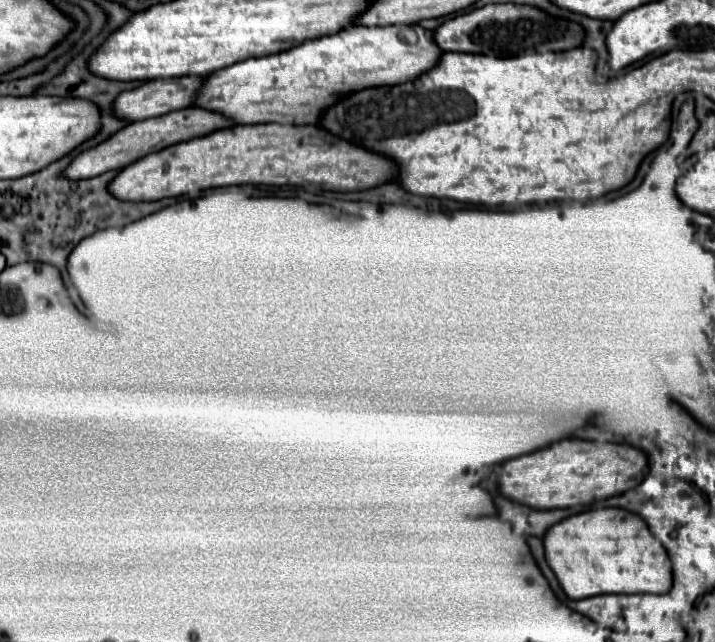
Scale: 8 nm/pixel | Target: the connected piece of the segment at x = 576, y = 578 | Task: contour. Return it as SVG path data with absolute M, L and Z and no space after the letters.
M597 508L561 520L545 534L545 556L573 600L599 594L667 594L673 586L667 550L637 514L623 508Z

